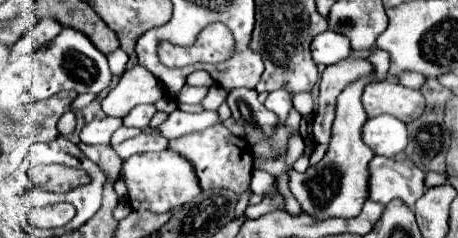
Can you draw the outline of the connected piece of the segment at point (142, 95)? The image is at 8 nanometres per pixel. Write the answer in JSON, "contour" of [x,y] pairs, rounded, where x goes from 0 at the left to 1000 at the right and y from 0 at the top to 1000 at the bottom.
{"contour":[[[293,269],[279,286],[258,361],[236,387],[223,420],[223,462],[231,487],[271,496],[301,437],[336,437],[354,412],[354,353],[323,286],[310,269]]]}

